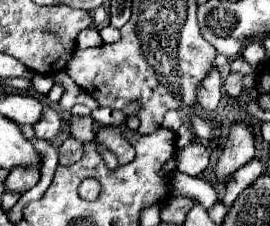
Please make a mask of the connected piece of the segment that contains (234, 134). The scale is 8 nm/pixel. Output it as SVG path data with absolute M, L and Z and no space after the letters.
M234 123L230 127L228 141L216 165L216 187L222 191L236 169L246 165L254 157L254 137L246 123Z

